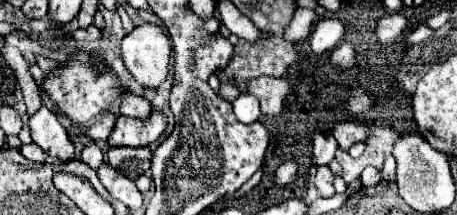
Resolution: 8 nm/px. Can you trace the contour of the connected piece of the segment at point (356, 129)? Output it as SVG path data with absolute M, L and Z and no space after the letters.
M355 121L333 123L333 135L335 135L339 147L345 149L345 151L357 141L367 141L369 133L371 133L371 129L365 123L355 123Z

